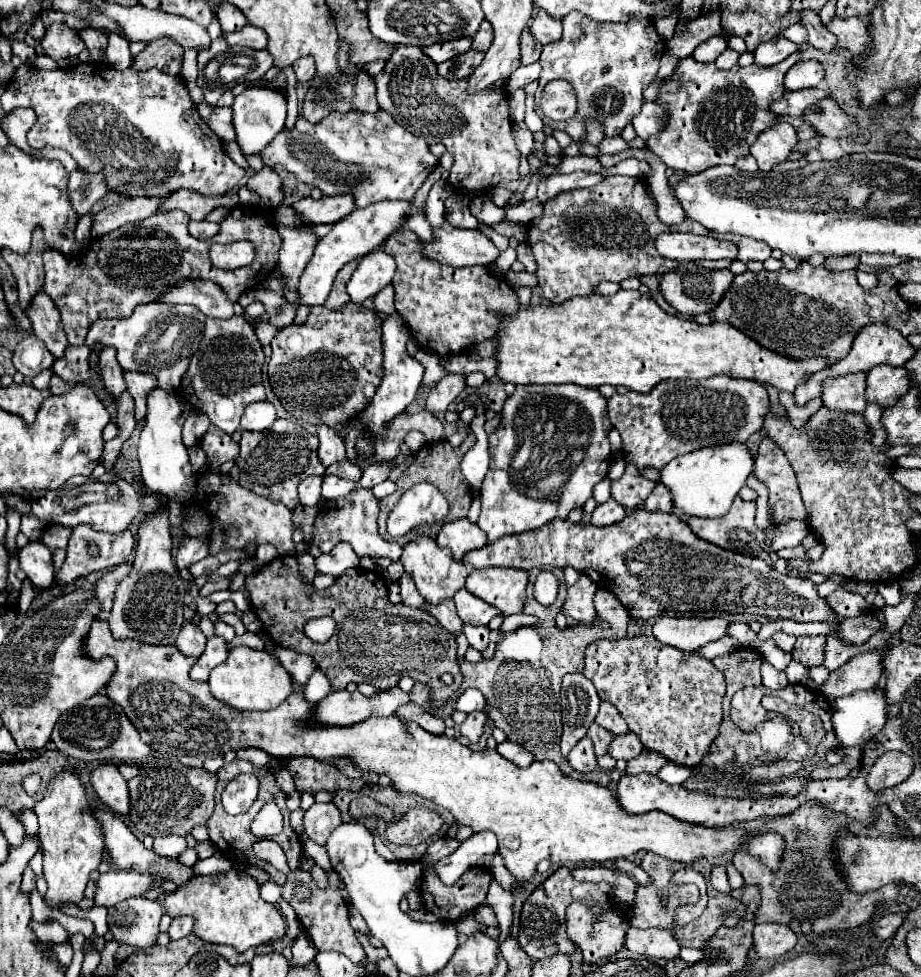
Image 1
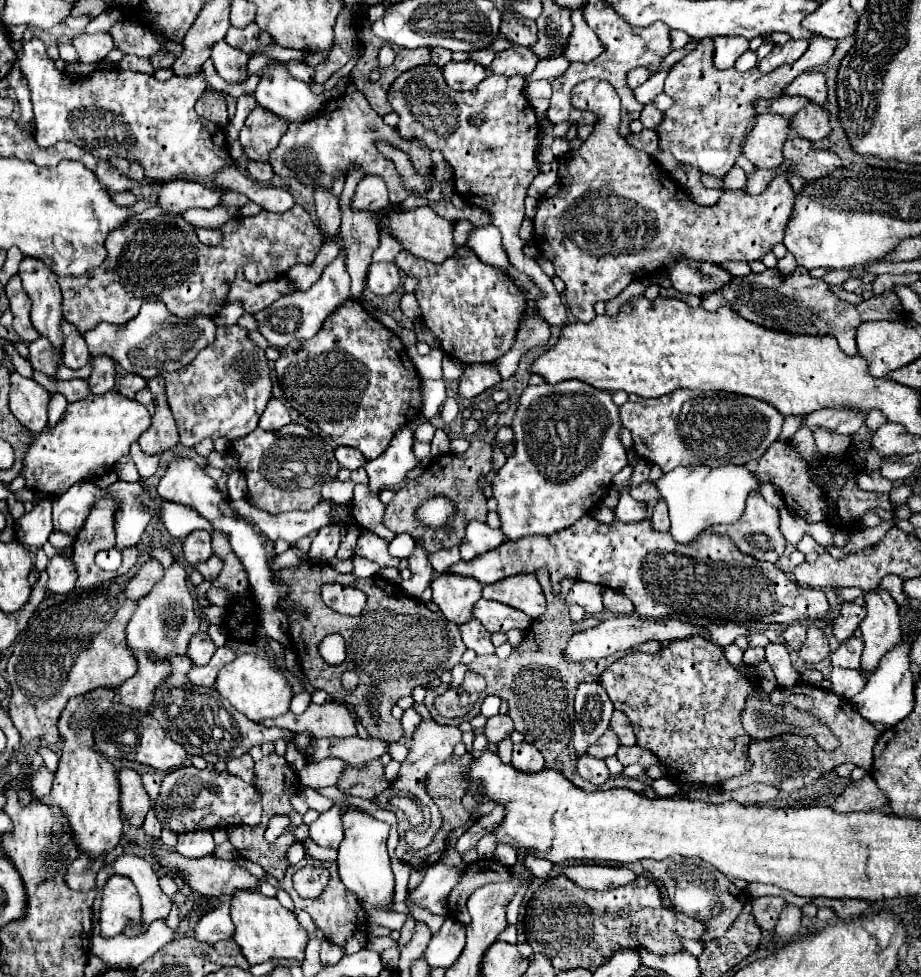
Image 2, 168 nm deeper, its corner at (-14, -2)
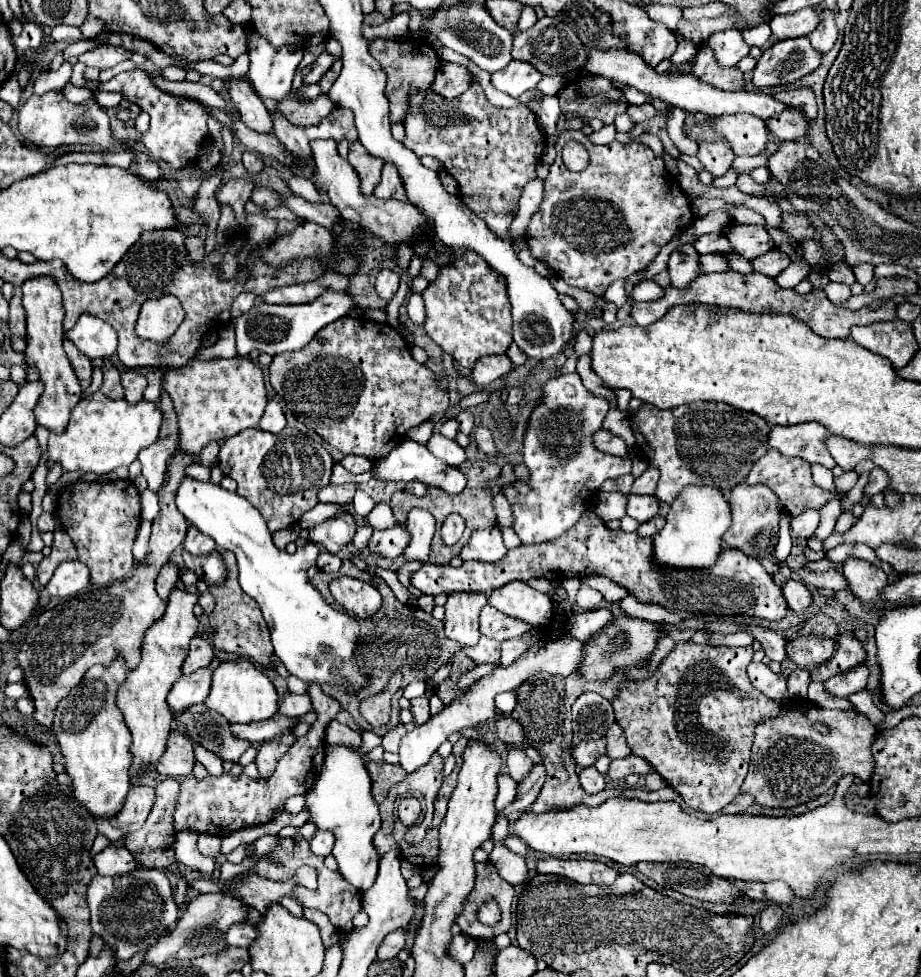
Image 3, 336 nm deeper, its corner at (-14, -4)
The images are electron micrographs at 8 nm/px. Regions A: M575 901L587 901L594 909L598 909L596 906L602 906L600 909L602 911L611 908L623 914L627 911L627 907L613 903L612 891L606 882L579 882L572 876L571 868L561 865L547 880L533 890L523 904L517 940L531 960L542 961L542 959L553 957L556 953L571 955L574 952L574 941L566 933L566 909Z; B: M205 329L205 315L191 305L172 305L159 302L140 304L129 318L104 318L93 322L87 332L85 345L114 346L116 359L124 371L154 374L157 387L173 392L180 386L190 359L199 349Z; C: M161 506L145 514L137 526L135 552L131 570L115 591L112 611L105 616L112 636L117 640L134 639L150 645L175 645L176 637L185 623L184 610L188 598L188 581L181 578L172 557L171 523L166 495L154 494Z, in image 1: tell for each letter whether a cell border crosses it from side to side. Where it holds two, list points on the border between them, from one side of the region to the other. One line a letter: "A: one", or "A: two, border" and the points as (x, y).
A: one
B: one
C: one

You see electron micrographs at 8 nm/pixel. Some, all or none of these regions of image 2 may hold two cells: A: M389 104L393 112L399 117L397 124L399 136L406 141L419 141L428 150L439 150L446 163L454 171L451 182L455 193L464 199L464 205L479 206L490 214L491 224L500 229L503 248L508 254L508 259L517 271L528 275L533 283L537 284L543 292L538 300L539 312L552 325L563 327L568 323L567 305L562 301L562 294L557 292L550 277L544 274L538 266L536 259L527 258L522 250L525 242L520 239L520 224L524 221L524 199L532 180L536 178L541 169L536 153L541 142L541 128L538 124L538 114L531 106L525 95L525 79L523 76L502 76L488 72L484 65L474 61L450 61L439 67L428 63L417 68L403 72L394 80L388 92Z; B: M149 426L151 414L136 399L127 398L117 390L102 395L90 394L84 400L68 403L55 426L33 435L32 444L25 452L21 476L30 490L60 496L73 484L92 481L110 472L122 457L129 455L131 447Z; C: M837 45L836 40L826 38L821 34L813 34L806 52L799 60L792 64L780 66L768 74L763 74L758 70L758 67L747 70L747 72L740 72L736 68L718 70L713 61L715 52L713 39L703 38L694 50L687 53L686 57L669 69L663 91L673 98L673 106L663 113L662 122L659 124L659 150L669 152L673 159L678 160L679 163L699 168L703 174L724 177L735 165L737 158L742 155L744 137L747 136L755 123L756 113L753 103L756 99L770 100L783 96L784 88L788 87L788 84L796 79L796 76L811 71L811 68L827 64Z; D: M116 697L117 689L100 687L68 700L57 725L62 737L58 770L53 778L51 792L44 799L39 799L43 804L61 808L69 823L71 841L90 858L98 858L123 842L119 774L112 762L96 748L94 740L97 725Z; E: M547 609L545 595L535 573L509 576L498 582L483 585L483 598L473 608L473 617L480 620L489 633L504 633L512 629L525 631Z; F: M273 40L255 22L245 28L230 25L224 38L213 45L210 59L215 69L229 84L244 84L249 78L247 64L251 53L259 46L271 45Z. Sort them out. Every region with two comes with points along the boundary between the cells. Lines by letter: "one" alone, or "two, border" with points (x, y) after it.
A: two, border (441, 67), (444, 81), (458, 91), (470, 89), (485, 77), (488, 72)
B: one
C: one
D: one
E: two, border (483, 598), (511, 605), (521, 609), (533, 618)
F: two, border (223, 38), (229, 45), (249, 55)

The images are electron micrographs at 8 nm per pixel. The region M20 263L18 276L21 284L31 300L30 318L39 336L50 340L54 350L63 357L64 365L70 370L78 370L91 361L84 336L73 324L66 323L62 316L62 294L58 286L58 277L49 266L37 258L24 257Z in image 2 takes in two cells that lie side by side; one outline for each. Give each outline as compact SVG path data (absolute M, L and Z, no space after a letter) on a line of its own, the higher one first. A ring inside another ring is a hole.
M24 257L20 263L18 276L20 276L21 284L31 300L30 318L34 328L39 336L44 336L50 340L54 350L61 356L63 355L63 333L61 329L62 316L62 294L58 286L58 277L49 266L37 260L37 258Z
M66 320L61 322L63 333L63 361L64 365L70 370L78 370L86 366L91 361L91 354L88 351L84 336L73 324L66 323Z

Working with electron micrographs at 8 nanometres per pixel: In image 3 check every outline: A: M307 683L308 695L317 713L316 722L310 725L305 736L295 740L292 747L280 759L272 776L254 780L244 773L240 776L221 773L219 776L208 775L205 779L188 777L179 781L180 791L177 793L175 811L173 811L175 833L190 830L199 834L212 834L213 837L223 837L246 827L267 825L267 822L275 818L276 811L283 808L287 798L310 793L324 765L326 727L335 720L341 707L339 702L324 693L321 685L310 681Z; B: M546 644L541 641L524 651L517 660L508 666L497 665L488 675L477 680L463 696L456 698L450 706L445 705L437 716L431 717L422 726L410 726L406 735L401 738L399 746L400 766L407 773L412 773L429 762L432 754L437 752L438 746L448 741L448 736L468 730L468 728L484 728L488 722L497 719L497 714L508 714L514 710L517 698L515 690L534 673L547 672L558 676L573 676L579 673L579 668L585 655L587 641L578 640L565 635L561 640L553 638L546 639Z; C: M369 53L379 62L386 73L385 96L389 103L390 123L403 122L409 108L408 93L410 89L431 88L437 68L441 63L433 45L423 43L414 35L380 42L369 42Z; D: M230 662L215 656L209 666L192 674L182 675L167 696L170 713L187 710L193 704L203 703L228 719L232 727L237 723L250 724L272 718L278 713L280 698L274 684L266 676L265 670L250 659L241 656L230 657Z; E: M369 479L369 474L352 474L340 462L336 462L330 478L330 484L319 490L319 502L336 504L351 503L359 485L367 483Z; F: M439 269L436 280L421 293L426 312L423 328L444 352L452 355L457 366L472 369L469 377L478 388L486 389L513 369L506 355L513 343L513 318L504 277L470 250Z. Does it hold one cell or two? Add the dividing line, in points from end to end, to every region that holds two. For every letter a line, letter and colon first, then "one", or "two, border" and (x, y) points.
A: one
B: two, border (514, 691), (502, 691), (493, 698), (494, 707), (498, 711)
C: one
D: two, border (224, 659), (212, 671), (210, 688), (205, 700), (202, 702)
E: two, border (330, 483), (353, 482), (358, 485)
F: two, border (505, 354), (492, 354), (482, 357), (471, 368)

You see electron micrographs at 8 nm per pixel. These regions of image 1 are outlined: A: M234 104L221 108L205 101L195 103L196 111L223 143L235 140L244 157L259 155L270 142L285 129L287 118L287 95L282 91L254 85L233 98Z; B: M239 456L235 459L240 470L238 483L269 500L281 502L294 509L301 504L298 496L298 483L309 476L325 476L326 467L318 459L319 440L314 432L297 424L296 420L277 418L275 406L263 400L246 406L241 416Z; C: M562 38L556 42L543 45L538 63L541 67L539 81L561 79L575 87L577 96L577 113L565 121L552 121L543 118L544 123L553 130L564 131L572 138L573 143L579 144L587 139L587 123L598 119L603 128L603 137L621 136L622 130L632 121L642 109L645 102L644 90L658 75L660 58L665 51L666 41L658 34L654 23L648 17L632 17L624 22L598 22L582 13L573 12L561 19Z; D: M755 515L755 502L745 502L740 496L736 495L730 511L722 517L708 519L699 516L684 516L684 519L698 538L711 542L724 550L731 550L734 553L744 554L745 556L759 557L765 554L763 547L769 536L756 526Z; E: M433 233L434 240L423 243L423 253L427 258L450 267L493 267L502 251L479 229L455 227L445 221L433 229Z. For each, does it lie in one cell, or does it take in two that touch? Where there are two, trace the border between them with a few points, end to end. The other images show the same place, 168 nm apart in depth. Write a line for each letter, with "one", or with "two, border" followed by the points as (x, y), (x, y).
A: two, border (231, 107), (231, 123), (235, 139)
B: two, border (277, 418), (268, 428), (256, 431), (243, 431)
C: one
D: one
E: one

